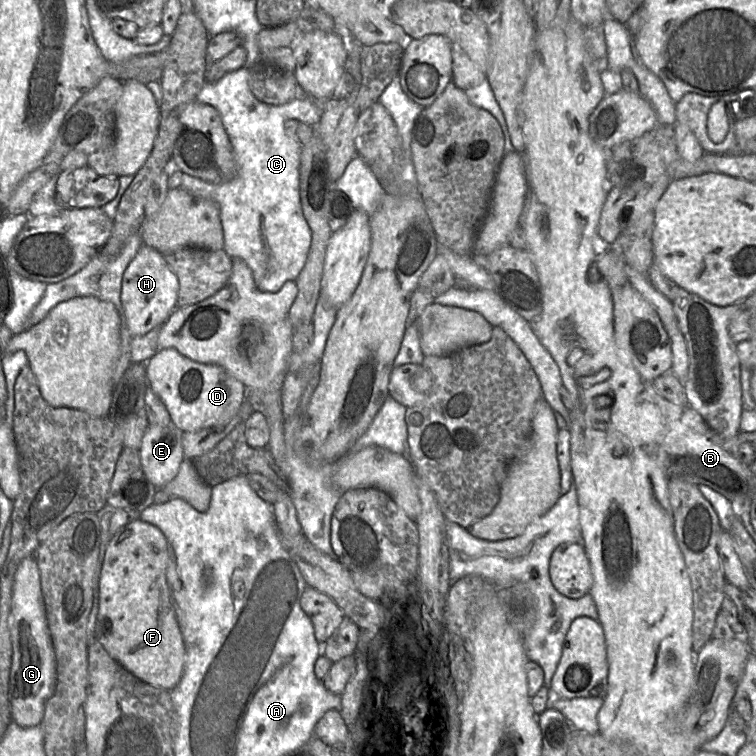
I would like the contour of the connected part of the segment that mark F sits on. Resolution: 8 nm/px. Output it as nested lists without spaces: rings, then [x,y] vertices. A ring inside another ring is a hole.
[[[140,518],[111,538],[100,575],[95,637],[109,655],[141,681],[165,690],[180,682],[186,647],[167,580],[170,544],[155,525]]]

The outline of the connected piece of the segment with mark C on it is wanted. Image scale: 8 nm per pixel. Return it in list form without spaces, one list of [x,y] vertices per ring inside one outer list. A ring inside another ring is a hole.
[[[241,67],[225,74],[216,82],[205,82],[196,97],[198,102],[211,105],[218,111],[236,156],[236,176],[230,181],[212,184],[183,173],[181,189],[217,204],[224,236],[223,251],[231,259],[239,258],[247,264],[259,290],[274,293],[287,281],[296,280],[311,245],[311,231],[302,213],[299,194],[302,145],[296,137],[286,135],[283,125],[286,120],[294,119],[316,126],[322,117],[324,103],[316,102],[310,97],[297,97],[284,105],[265,104],[251,92],[250,77],[251,68]]]

